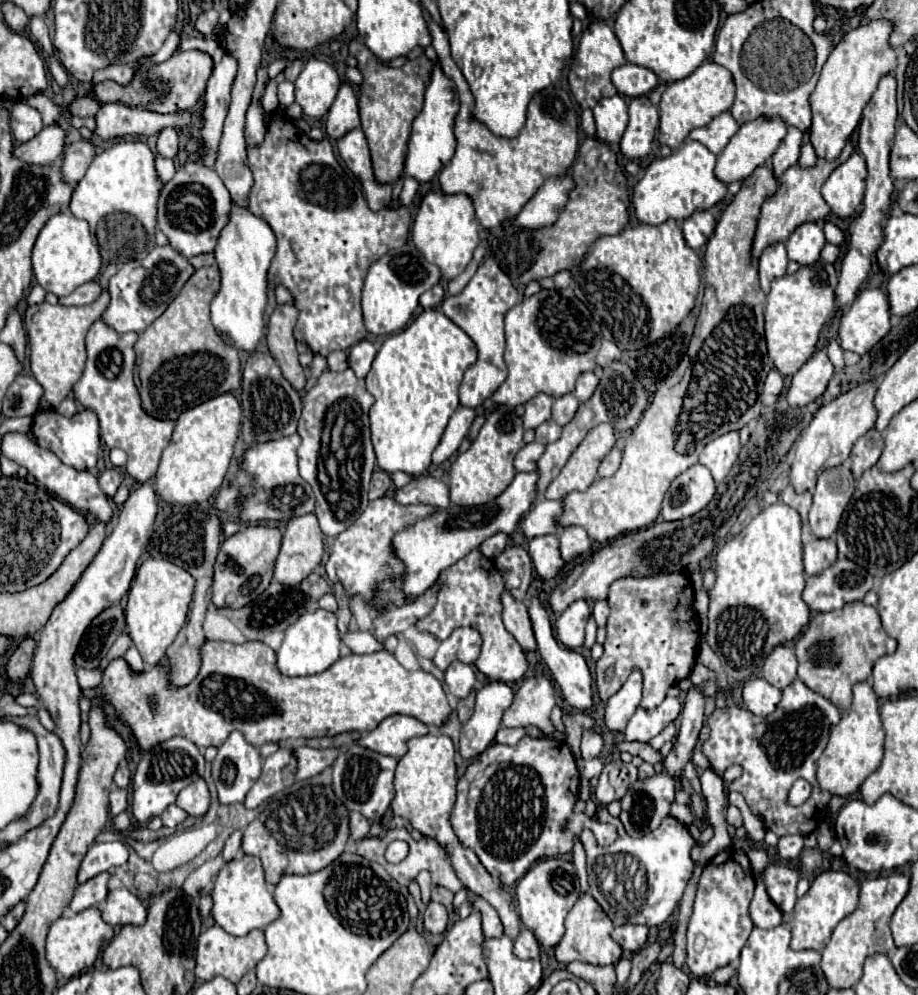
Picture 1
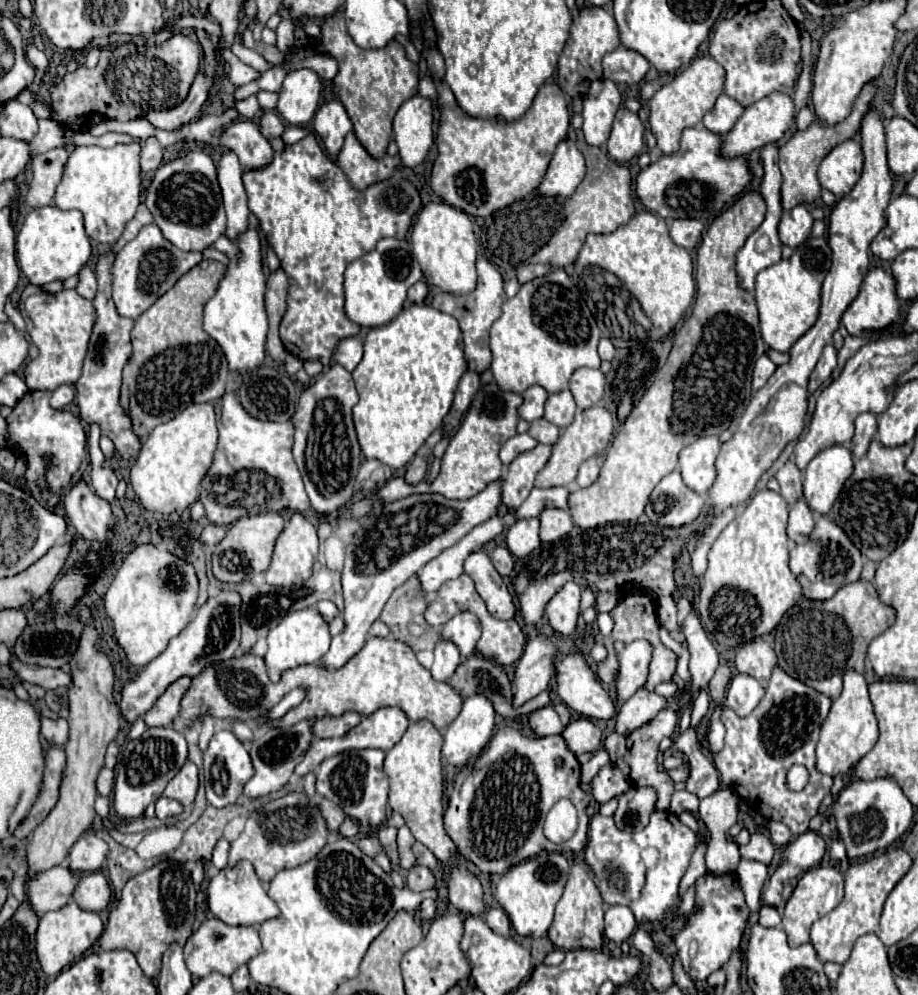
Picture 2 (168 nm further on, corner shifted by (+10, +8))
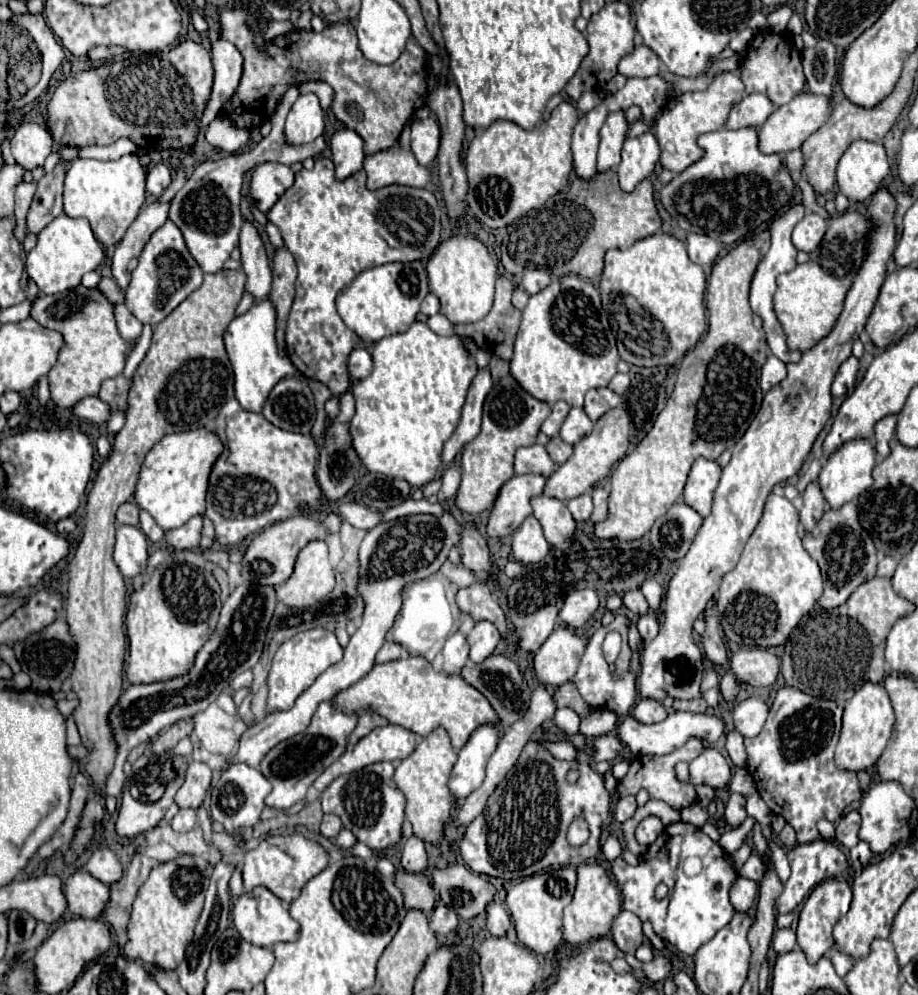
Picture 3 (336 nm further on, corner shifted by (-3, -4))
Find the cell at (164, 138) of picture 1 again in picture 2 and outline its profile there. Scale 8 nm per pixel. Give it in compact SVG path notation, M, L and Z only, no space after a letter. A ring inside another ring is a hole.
M148 137L146 145L142 147L142 153L140 153L142 173L156 171L160 165L162 165L162 147L160 147L160 141L156 137Z

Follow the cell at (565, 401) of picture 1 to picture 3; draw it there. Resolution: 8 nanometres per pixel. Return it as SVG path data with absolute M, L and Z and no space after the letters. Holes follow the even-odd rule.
M573 407L561 427L561 439L569 445L575 445L579 439L589 435L591 431L593 431L591 419L585 415L585 411L581 407Z

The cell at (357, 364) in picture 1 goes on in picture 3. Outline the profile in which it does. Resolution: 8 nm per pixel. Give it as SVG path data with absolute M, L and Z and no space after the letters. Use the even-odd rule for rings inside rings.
M363 347L353 349L351 355L349 355L349 375L351 375L351 379L353 379L353 381L361 381L361 379L365 379L371 371L373 371L371 355L369 355Z

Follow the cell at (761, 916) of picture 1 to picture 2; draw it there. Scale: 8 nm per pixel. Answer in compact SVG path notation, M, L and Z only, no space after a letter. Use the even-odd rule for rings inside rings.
M762 905L760 907L760 923L764 927L778 927L780 925L778 911L774 907L770 907L770 905Z

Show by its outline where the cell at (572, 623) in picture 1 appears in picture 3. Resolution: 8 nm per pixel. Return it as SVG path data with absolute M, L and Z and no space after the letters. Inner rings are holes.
M579 589L573 591L571 595L565 597L563 609L559 611L559 617L569 625L569 627L583 627L587 623L587 619L595 613L599 605L599 597L593 589Z

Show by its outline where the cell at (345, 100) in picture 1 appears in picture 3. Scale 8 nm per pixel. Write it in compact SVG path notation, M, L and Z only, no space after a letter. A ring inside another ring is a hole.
M341 129L331 137L331 153L335 163L335 179L345 181L353 173L363 169L365 153L363 153L363 139L351 131Z

